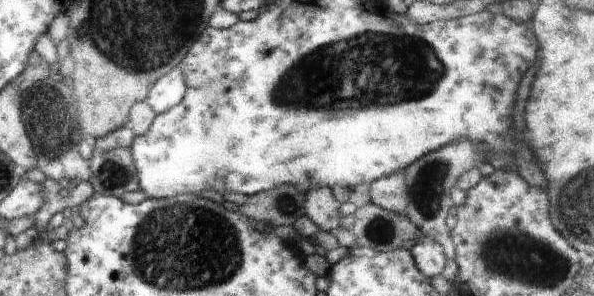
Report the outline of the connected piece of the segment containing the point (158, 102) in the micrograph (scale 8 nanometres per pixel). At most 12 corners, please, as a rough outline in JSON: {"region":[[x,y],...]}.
{"region":[[172,69],[144,101],[156,114],[179,105],[187,93],[182,71]]}

